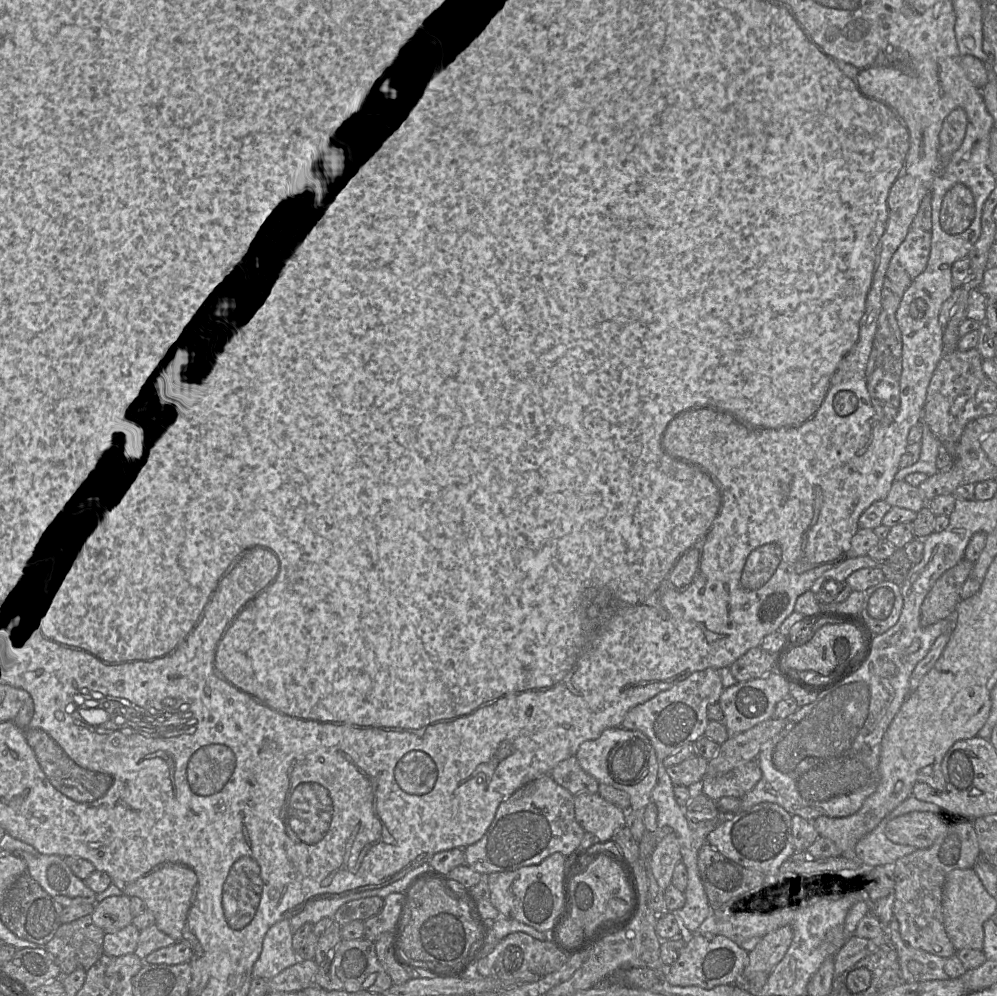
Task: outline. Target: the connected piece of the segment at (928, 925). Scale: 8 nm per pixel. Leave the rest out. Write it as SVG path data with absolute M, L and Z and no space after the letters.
M973 820L955 826L947 827L932 846L916 849L915 852L899 858L891 867L894 886L893 915L899 923L900 935L911 947L922 949L929 953L949 958L955 955L954 948L944 926L943 918L943 887L947 874L955 869L973 868L981 855Z

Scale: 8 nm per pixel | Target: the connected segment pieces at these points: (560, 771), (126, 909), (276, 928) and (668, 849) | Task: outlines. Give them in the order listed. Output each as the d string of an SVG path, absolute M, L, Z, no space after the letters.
M576 756L558 763L550 772L550 776L574 796L581 792L598 793L599 791L599 782L581 767Z
M110 896L96 902L91 913L93 923L105 933L114 933L132 923L130 897Z
M288 919L275 923L265 934L259 958L252 970L253 978L270 980L299 960L292 947L292 932Z
M669 833L661 839L651 856L652 873L663 890L671 883L675 866L682 861L679 839Z

